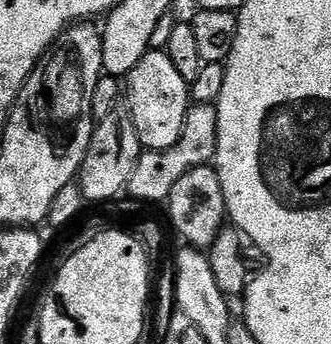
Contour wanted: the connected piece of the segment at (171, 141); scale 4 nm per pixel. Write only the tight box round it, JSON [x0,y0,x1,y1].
[124,51,191,152]

